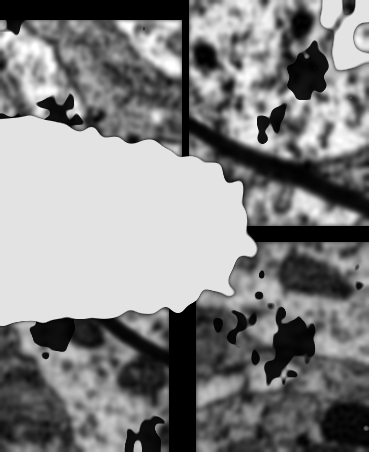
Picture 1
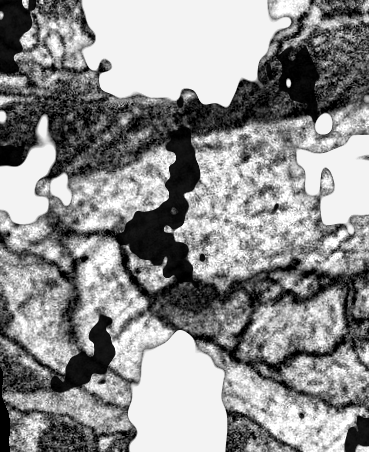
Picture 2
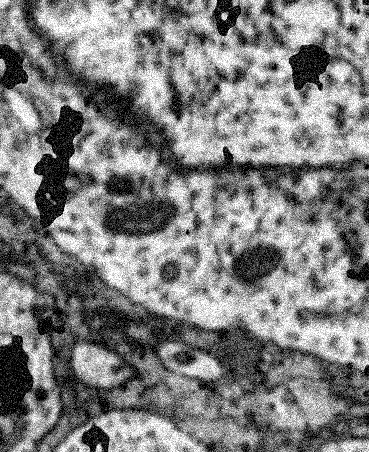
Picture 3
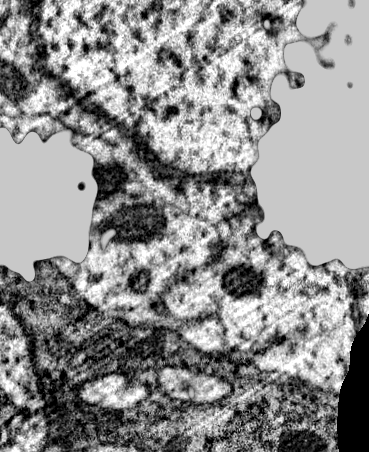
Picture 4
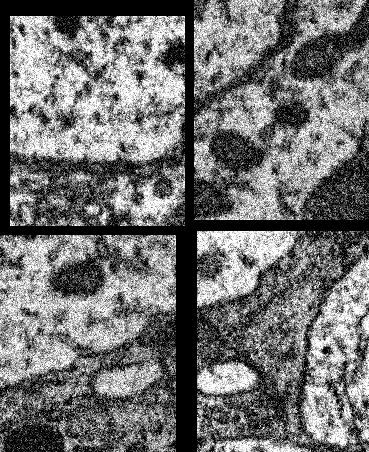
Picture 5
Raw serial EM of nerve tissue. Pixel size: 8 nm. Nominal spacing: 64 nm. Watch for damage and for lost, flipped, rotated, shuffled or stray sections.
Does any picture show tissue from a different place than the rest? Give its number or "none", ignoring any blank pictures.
2

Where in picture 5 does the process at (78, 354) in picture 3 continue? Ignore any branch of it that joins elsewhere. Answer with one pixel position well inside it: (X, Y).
(230, 378)

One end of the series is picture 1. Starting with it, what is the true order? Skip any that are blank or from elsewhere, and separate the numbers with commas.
1, 5, 4, 3

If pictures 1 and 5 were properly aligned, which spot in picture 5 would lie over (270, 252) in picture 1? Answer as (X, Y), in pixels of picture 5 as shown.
(112, 258)

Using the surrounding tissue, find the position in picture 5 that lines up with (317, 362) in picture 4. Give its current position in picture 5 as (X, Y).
(13, 361)

